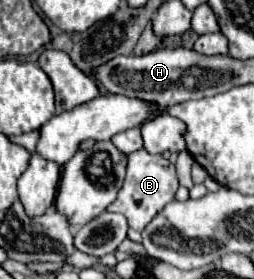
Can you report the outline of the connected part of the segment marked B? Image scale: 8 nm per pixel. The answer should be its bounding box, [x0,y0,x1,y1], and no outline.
[108,148,178,230]

